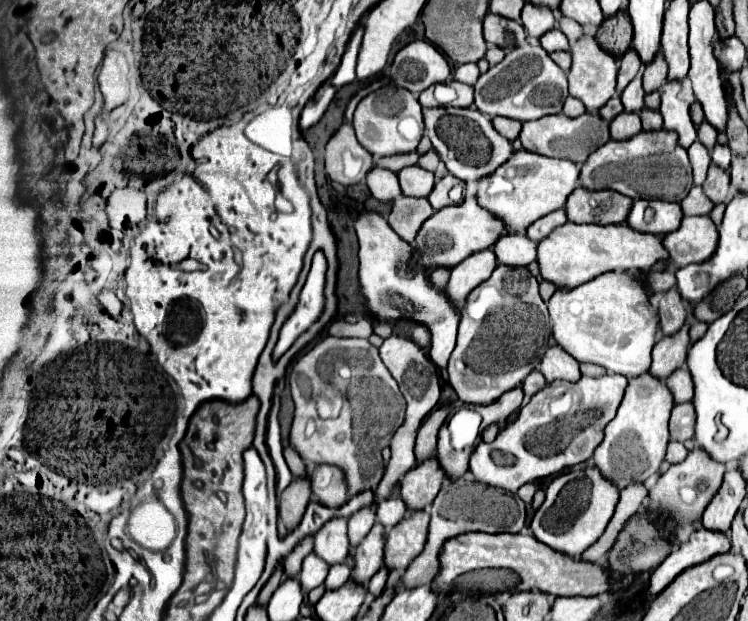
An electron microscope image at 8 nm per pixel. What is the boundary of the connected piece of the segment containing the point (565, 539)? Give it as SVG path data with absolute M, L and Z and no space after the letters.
M574 466L566 474L558 474L546 486L546 500L536 510L530 528L542 544L554 548L556 552L568 554L570 558L578 558L588 546L592 546L600 534L606 530L614 508L618 502L618 488L602 478L596 468L578 468Z

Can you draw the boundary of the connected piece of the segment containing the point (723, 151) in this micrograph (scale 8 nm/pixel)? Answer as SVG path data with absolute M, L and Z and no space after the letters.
M716 144L714 150L710 152L710 156L712 156L712 162L714 162L716 166L720 166L722 170L728 170L728 168L730 168L730 158L732 158L732 154L730 154L730 148L728 148L728 146Z

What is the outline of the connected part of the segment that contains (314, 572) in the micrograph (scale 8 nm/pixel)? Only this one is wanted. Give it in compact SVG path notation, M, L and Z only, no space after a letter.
M308 554L308 558L304 558L302 562L302 572L300 572L300 586L304 590L304 596L314 590L316 586L320 586L324 582L328 574L328 564L320 558L316 558L316 554Z

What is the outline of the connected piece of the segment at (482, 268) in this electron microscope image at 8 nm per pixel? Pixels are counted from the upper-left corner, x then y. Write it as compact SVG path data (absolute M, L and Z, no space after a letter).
M484 250L484 252L476 252L470 258L466 258L464 262L460 262L458 266L452 268L448 286L446 286L446 294L452 302L452 306L460 312L462 304L466 302L466 296L470 294L470 290L474 290L476 286L480 286L484 280L490 278L492 270L496 268L496 256L492 250Z

